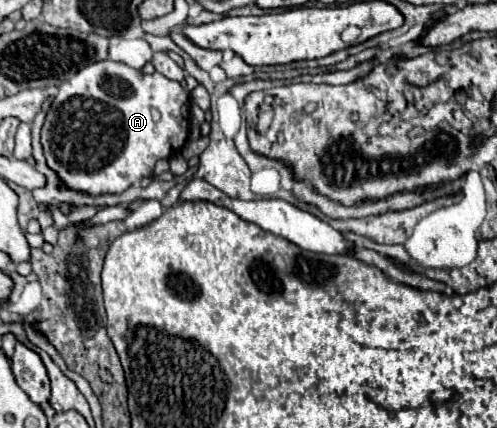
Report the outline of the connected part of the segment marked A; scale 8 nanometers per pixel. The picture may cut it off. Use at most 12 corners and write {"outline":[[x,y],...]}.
{"outline":[[101,60],[41,128],[59,186],[119,194],[189,136],[189,92]]}

